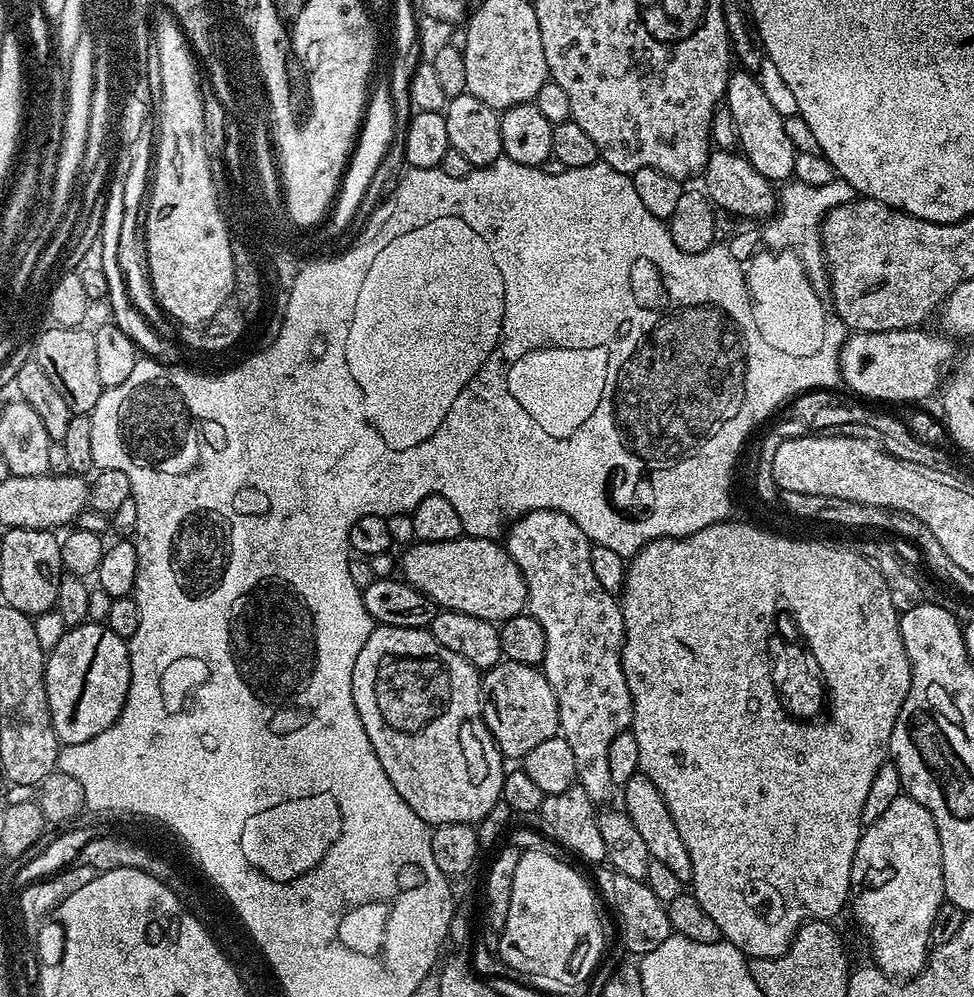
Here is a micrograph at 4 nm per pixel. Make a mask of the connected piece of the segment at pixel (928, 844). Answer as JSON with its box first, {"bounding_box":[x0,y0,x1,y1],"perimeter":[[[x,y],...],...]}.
{"bounding_box":[850,794,944,981],"perimeter":[[[901,794],[890,802],[890,807],[879,818],[861,831],[852,863],[850,912],[852,908],[861,930],[872,939],[871,963],[897,981],[918,975],[928,963],[931,927],[944,901],[942,846],[938,842],[938,826],[934,826],[934,818],[930,818],[930,810],[926,810],[922,802],[914,802],[914,798]]]}

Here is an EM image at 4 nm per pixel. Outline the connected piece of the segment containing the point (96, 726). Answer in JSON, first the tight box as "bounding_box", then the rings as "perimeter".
{"bounding_box":[44,622,132,745],"perimeter":[[[104,622],[71,625],[62,634],[57,646],[47,653],[44,661],[44,677],[46,678],[46,698],[50,706],[50,718],[61,745],[90,742],[90,738],[102,734],[115,722],[126,702],[126,694],[130,690],[132,681],[128,641],[114,634],[114,630],[110,630]]]}

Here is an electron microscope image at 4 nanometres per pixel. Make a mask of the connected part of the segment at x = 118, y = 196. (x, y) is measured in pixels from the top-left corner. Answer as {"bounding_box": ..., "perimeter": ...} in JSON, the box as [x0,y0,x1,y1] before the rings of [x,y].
{"bounding_box":[98,171,182,364],"perimeter":[[[116,171],[112,180],[106,186],[106,202],[103,210],[102,221],[100,222],[100,231],[98,246],[100,246],[101,258],[98,259],[98,265],[103,270],[108,281],[108,296],[107,303],[110,304],[112,310],[111,319],[120,330],[132,342],[136,344],[137,349],[149,359],[156,360],[160,364],[170,364],[177,360],[182,355],[182,350],[179,346],[171,343],[166,337],[158,334],[157,330],[151,326],[148,320],[141,312],[133,306],[129,298],[128,287],[125,285],[125,278],[122,274],[121,266],[118,263],[118,243],[119,235],[122,234],[123,221],[123,191],[125,189],[125,182],[123,178],[123,171]]]}

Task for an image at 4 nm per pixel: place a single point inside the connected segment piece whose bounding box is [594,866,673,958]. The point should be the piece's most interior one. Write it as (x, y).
(642, 919)

